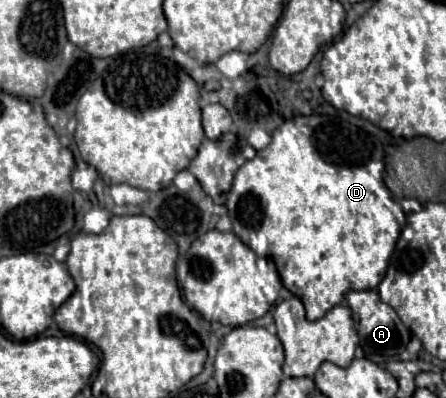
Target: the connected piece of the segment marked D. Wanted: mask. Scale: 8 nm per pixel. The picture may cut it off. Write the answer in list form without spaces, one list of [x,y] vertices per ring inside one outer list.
[[[318,115],[284,121],[272,133],[272,143],[236,171],[226,209],[232,231],[242,243],[254,249],[256,255],[270,257],[276,263],[284,287],[304,303],[308,321],[324,317],[352,289],[376,289],[406,225],[406,213],[384,185],[382,143],[342,117],[338,117],[338,125],[330,125]]]

